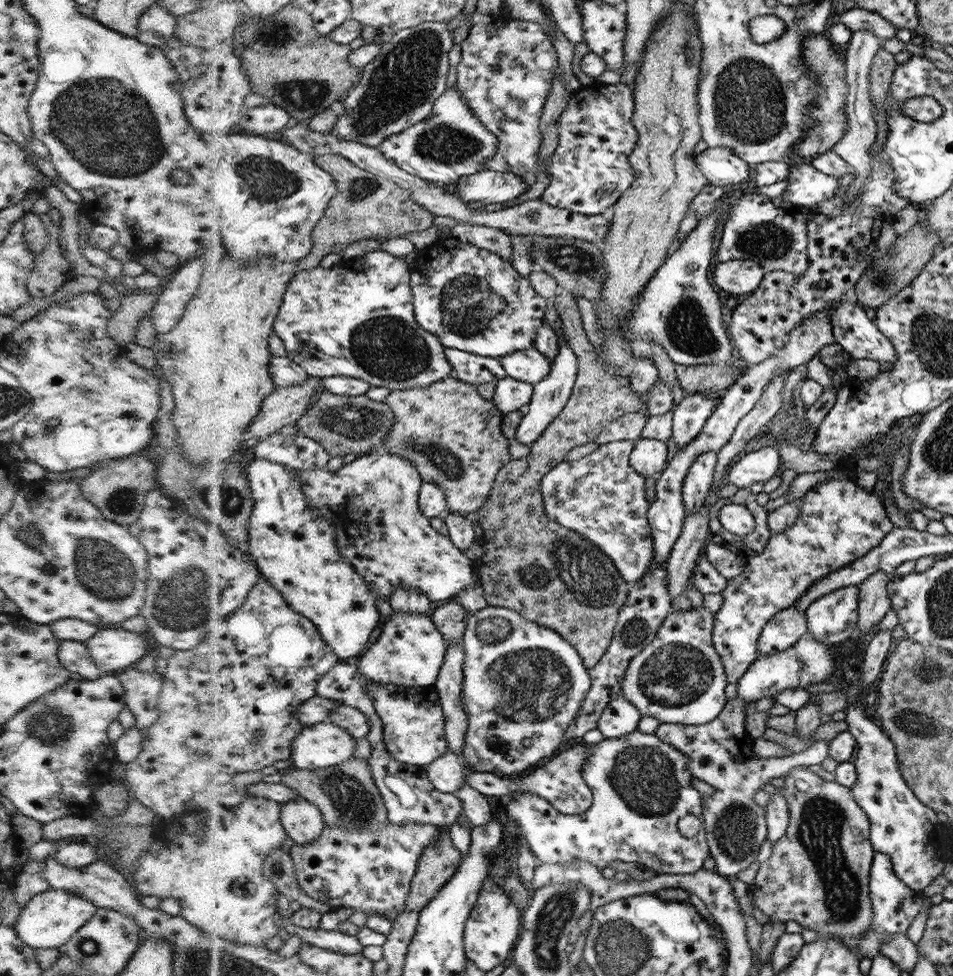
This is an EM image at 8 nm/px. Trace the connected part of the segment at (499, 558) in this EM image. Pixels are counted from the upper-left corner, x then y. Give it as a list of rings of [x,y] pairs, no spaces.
[[[558,286],[556,296],[549,305],[559,312],[565,337],[580,361],[580,370],[577,372],[573,392],[561,414],[549,424],[541,438],[531,444],[530,454],[523,459],[511,459],[498,471],[496,482],[493,484],[493,490],[490,491],[491,495],[486,500],[486,504],[480,510],[473,512],[470,517],[475,524],[480,525],[484,533],[481,540],[484,555],[478,559],[478,573],[480,585],[485,592],[485,599],[489,606],[509,608],[521,613],[526,620],[557,630],[570,644],[574,645],[585,667],[590,669],[597,666],[602,656],[609,650],[613,632],[616,630],[622,608],[625,606],[624,602],[627,602],[629,596],[626,592],[628,582],[624,582],[624,577],[614,566],[613,560],[593,542],[579,532],[574,532],[548,517],[545,512],[541,482],[549,470],[565,460],[564,456],[572,448],[595,440],[601,434],[603,427],[613,420],[625,414],[643,410],[644,398],[633,391],[629,377],[614,376],[598,366],[595,350],[589,341],[589,335],[585,332],[584,322],[581,320],[581,311],[578,308],[576,296]]]

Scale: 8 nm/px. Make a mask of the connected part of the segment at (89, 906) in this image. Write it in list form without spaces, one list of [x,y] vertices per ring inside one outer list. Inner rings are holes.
[[[63,888],[48,889],[35,894],[22,908],[14,928],[18,938],[34,948],[60,948],[84,926],[95,913],[97,906],[80,894],[72,894]]]

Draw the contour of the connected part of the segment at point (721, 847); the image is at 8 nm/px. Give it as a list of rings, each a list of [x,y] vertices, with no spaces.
[[[740,695],[732,698],[717,719],[707,724],[684,725],[665,724],[656,730],[655,736],[666,744],[686,754],[690,761],[690,773],[714,788],[713,794],[702,797],[705,800],[705,815],[702,829],[709,841],[710,855],[716,862],[715,872],[724,876],[734,876],[756,862],[762,844],[768,839],[767,812],[754,801],[754,794],[762,790],[772,779],[784,777],[796,766],[820,765],[830,754],[830,744],[816,741],[801,754],[786,757],[756,758],[750,748],[742,744],[746,738],[746,703]]]

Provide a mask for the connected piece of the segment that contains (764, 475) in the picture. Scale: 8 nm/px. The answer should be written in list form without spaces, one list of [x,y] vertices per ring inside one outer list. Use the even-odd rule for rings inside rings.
[[[767,446],[744,453],[740,460],[731,465],[726,483],[731,482],[739,489],[752,486],[754,482],[765,483],[778,472],[780,455],[776,448]]]

